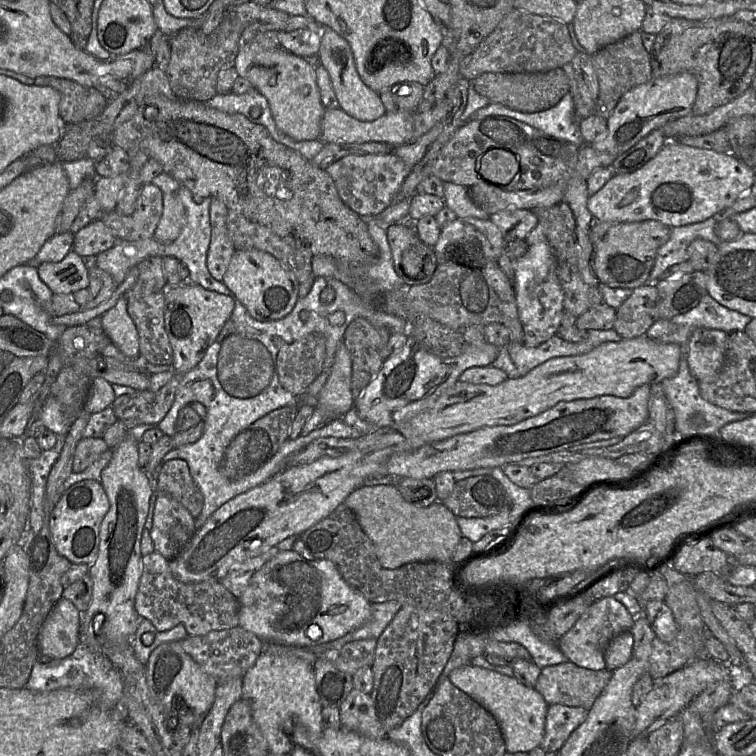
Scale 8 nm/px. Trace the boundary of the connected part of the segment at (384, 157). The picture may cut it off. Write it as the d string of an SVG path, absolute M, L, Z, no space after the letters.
M392 152L386 154L350 154L331 163L325 170L332 177L341 199L348 207L360 216L377 217L394 201L396 193L412 169Z

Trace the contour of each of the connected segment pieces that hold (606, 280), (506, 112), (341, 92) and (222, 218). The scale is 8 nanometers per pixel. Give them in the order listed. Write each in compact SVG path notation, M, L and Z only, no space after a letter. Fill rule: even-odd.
M595 220L590 229L594 246L592 269L601 284L612 288L634 289L647 283L657 250L670 236L671 228L657 220L602 222Z
M570 92L566 93L556 105L532 113L520 112L500 103L489 102L477 110L470 120L479 120L491 115L508 116L578 147L585 145Z
M290 16L284 31L293 31L304 28L321 28L321 42L318 52L318 61L327 70L340 108L347 114L360 121L374 121L387 111L380 94L368 87L361 79L355 63L350 44L346 39L329 27L318 24L313 18L305 16Z
M213 197L209 210L211 239L207 253L207 268L219 281L222 281L236 251L228 234L227 216L228 208L219 198Z

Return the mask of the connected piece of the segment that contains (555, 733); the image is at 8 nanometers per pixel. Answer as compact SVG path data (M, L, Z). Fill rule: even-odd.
M561 704L549 705L544 737L539 747L549 754L556 754L572 732L587 718L588 710Z

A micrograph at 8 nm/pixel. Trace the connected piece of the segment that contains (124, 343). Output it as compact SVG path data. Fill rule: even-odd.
M121 296L114 307L101 317L102 329L110 341L128 358L136 358L139 352L139 336L128 313L127 298Z

